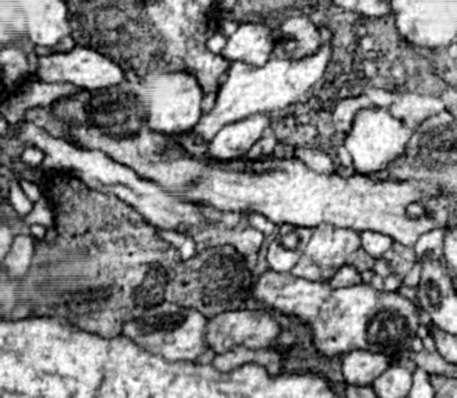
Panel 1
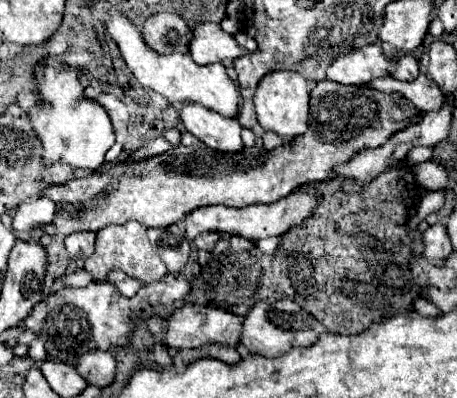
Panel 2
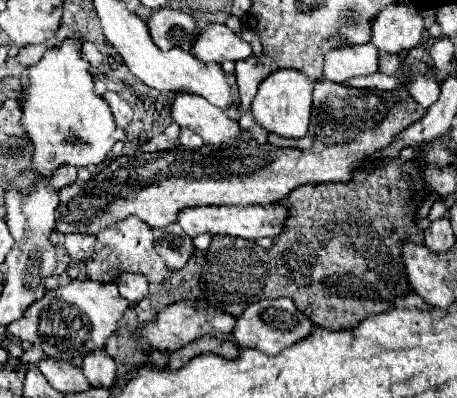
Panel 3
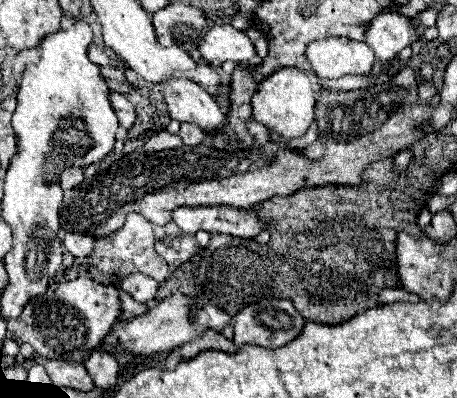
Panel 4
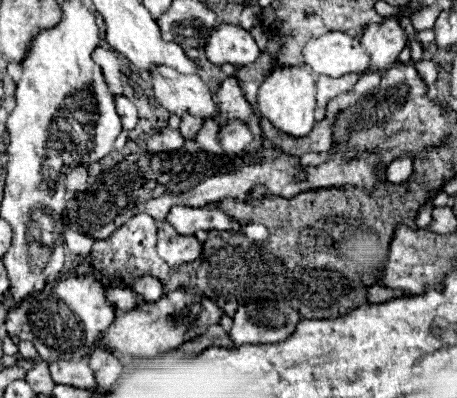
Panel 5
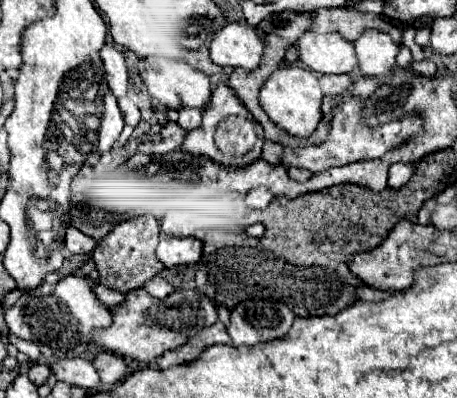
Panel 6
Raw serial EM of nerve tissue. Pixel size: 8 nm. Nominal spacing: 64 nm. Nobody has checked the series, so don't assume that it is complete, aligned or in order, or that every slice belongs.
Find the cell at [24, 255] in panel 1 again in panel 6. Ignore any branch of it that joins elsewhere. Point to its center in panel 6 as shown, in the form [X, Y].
[445, 218]

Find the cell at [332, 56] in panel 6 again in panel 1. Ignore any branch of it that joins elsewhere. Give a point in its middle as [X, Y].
[86, 70]

